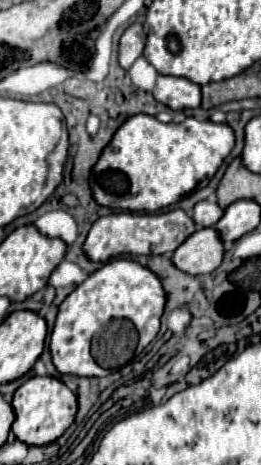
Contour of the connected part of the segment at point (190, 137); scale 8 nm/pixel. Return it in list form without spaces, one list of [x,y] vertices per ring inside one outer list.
[[[135,114],[119,126],[119,130],[113,134],[111,142],[105,146],[97,164],[91,170],[89,186],[93,192],[93,200],[99,206],[133,210],[133,212],[161,210],[165,206],[175,204],[183,196],[191,194],[205,182],[209,182],[209,178],[215,176],[217,168],[233,150],[233,146],[235,146],[235,136],[227,124],[213,124],[209,120],[195,120],[195,118],[187,118],[181,124],[175,122],[163,124],[155,116]]]

